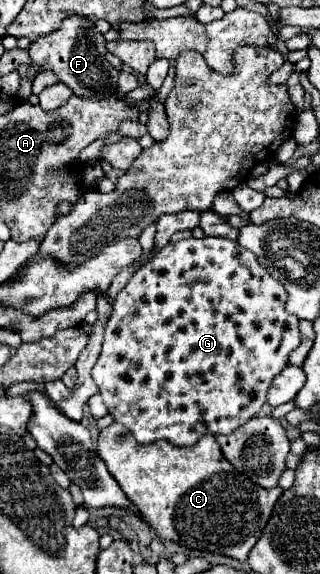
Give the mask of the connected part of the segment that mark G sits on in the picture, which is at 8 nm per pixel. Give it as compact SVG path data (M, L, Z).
M204 236L204 238L188 238L188 240L166 244L148 264L144 264L130 278L130 282L118 292L114 300L114 310L104 332L102 352L98 356L96 366L92 368L92 378L98 384L98 390L104 398L104 404L108 406L108 412L114 416L116 422L128 428L128 432L136 438L138 444L152 444L162 438L174 446L194 446L206 434L216 436L216 434L234 432L236 428L240 428L252 416L258 414L258 410L266 402L266 394L272 378L284 370L290 352L300 344L298 318L286 312L284 308L286 300L288 300L288 292L284 290L284 286L276 278L272 278L264 268L260 268L252 252L236 246L234 240Z

